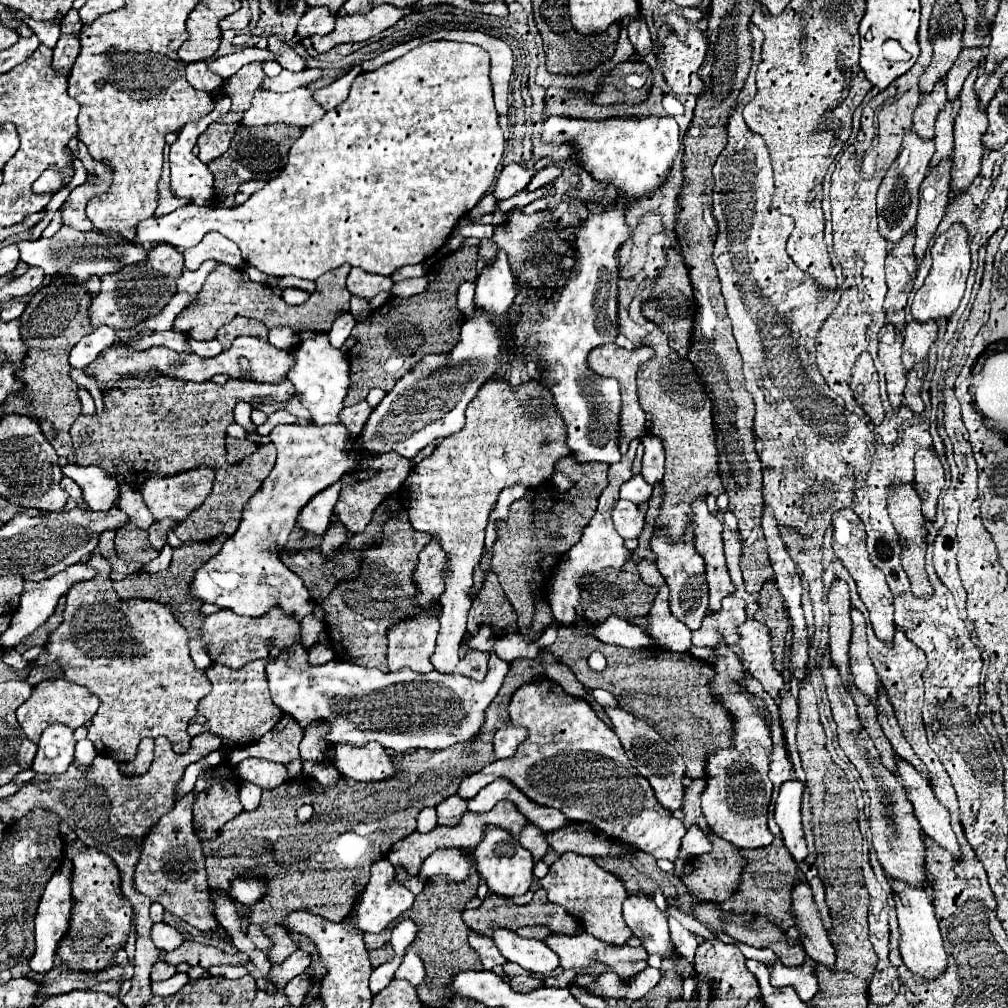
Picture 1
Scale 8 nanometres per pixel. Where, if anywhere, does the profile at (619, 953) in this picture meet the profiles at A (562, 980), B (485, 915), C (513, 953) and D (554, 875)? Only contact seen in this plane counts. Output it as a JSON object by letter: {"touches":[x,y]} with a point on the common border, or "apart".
{"A":{"touches":[571,970]},"B":{"touches":[562,934]},"C":{"touches":[552,950]},"D":{"touches":[603,941]}}

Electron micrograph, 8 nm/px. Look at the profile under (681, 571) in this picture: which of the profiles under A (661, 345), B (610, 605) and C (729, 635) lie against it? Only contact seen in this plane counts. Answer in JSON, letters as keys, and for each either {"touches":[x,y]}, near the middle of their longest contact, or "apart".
{"A":{"touches":[670,534]},"B":{"touches":[651,548]},"C":{"touches":[701,623]}}

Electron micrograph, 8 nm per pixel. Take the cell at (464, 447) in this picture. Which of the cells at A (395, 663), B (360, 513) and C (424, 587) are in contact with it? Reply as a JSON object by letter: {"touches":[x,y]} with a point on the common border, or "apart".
{"A":{"touches":[435,642]},"B":{"touches":[405,478]},"C":{"touches":[447,563]}}

